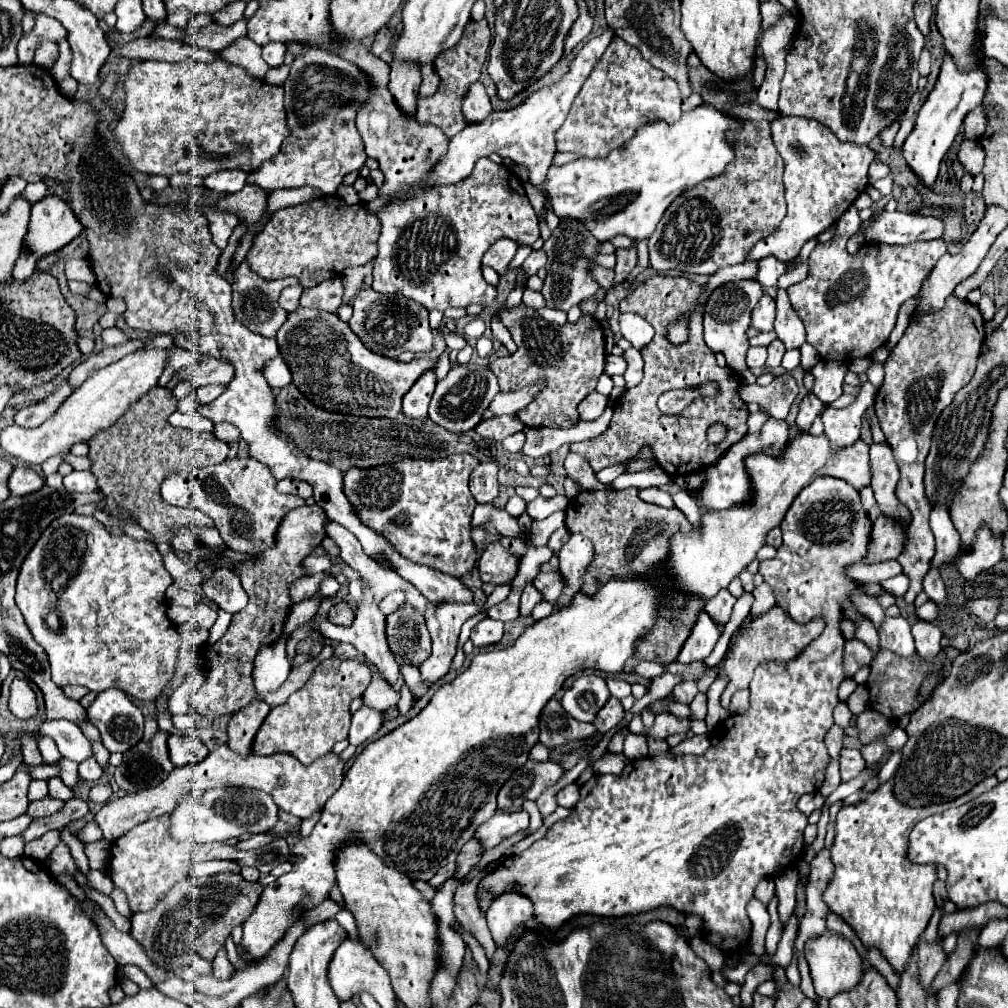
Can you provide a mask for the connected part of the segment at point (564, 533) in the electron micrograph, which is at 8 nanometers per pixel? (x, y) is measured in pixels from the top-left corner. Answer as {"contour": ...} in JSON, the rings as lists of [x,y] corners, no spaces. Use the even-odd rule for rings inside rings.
{"contour":[[[560,527],[560,529],[556,529],[556,531],[550,535],[548,547],[550,547],[552,551],[560,551],[560,547],[562,547],[562,545],[564,545],[568,539],[570,539],[568,529],[566,529],[566,527]]]}

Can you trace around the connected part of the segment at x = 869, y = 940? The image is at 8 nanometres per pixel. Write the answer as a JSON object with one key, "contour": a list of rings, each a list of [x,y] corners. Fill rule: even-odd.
{"contour":[[[992,775],[952,803],[930,805],[928,809],[908,809],[900,805],[896,797],[892,797],[892,785],[886,781],[876,793],[870,793],[864,803],[842,807],[838,811],[836,839],[830,849],[834,877],[828,881],[822,893],[824,903],[856,931],[866,949],[878,949],[896,975],[906,971],[910,953],[914,945],[918,945],[918,939],[936,907],[932,897],[936,867],[912,865],[904,857],[904,849],[908,847],[908,833],[924,817],[940,813],[950,805],[968,803],[996,785],[998,779]]]}

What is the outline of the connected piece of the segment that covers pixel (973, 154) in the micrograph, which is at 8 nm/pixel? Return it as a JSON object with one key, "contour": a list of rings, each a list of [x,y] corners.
{"contour":[[[964,139],[960,149],[958,149],[958,155],[960,155],[960,163],[964,165],[964,171],[970,173],[972,177],[976,177],[982,171],[984,149],[976,139]]]}

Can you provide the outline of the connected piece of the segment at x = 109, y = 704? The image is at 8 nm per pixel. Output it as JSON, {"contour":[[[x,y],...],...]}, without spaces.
{"contour":[[[108,689],[98,693],[96,701],[86,709],[90,723],[100,731],[102,743],[110,753],[126,753],[130,747],[136,745],[136,741],[142,739],[144,733],[144,717],[142,711],[130,701],[130,697],[120,689]]]}

